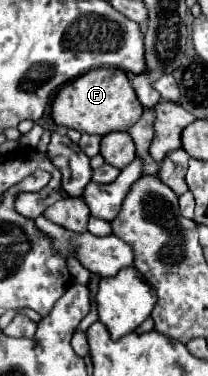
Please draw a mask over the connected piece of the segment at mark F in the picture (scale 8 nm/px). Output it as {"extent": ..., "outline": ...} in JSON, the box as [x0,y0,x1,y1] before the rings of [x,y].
{"extent":[51,69,143,135],"outline":[[[91,69],[71,83],[63,85],[51,105],[51,117],[57,125],[77,129],[79,133],[107,135],[111,131],[129,131],[139,121],[143,107],[123,69]]]}

